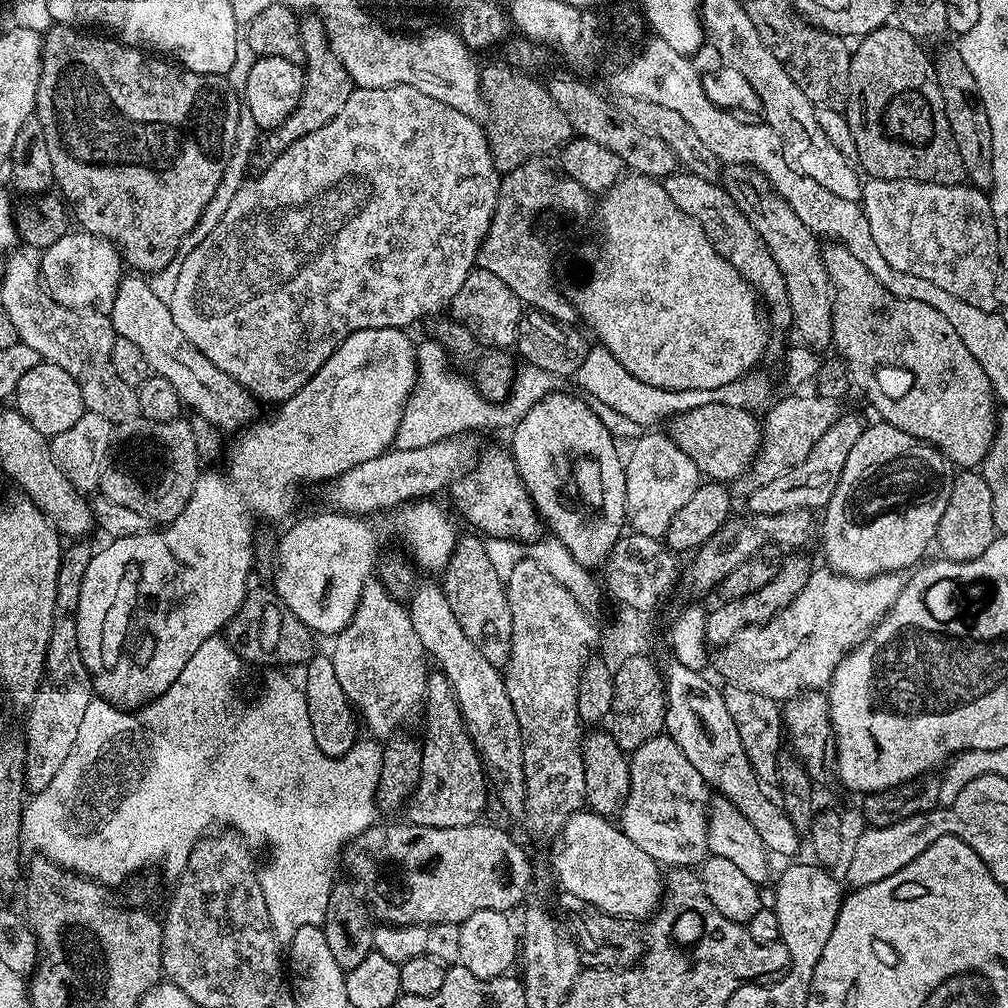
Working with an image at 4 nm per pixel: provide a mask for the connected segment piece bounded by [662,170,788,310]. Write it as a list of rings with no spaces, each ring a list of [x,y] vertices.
[[[677,170],[672,175],[663,177],[662,183],[674,206],[678,206],[682,214],[692,216],[700,223],[717,254],[729,260],[734,270],[738,270],[738,274],[746,278],[746,282],[756,289],[759,299],[781,310],[787,309],[786,278],[782,278],[778,262],[774,262],[766,242],[762,242],[758,230],[750,226],[746,214],[732,201],[727,190],[719,183],[698,178],[687,170]]]

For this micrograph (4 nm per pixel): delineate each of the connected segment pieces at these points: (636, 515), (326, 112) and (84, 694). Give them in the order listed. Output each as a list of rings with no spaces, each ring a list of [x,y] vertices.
[[[648,430],[631,446],[632,453],[627,453],[624,473],[626,474],[626,520],[631,531],[638,535],[650,535],[657,538],[667,533],[674,514],[686,506],[690,494],[700,487],[700,471],[690,462],[682,450],[663,431]]]
[[[312,18],[309,24],[305,23],[300,29],[300,41],[304,47],[303,63],[306,65],[302,98],[294,114],[290,114],[290,118],[286,118],[282,126],[273,128],[267,133],[269,153],[272,154],[285,152],[290,145],[298,142],[298,138],[314,134],[314,130],[322,130],[322,126],[326,126],[326,122],[333,120],[338,110],[346,106],[350,94],[354,91],[352,79],[348,77],[342,62],[332,53],[332,47],[328,45],[328,35],[322,21]]]
[[[72,542],[63,549],[62,563],[58,570],[56,597],[54,598],[54,622],[50,634],[50,646],[44,664],[44,677],[36,691],[36,697],[26,710],[28,728],[32,731],[32,740],[28,744],[28,753],[24,763],[24,783],[29,793],[35,794],[46,790],[54,774],[64,765],[78,738],[78,729],[82,726],[82,717],[86,706],[94,698],[92,675],[82,662],[82,650],[78,646],[78,598],[82,594],[82,580],[86,566],[94,551],[88,542]]]

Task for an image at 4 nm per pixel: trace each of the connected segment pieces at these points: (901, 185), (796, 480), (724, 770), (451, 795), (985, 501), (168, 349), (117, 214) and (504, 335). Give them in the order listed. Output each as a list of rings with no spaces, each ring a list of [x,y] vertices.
[[[872,178],[863,185],[862,207],[866,222],[870,222],[874,246],[878,246],[878,254],[886,258],[893,270],[914,274],[914,278],[926,278],[926,282],[934,282],[934,286],[946,290],[946,294],[954,294],[954,298],[962,298],[962,302],[970,302],[970,306],[981,310],[997,307],[996,271],[1000,268],[1002,245],[1000,235],[996,233],[992,201],[981,189],[967,183],[923,184],[917,180]]]
[[[840,415],[826,434],[819,438],[810,454],[807,454],[800,465],[775,479],[774,482],[769,482],[746,496],[747,511],[754,516],[758,514],[777,516],[783,512],[803,508],[822,510],[830,502],[840,481],[842,466],[846,466],[846,458],[850,458],[850,450],[854,450],[854,442],[858,442],[858,438],[862,438],[865,427],[865,421],[860,421],[856,416]]]
[[[671,662],[662,668],[664,694],[668,708],[664,712],[666,735],[678,742],[682,754],[690,758],[690,766],[702,774],[709,789],[724,796],[738,806],[745,818],[758,830],[758,838],[768,847],[769,853],[796,852],[800,848],[801,833],[790,822],[783,807],[767,796],[765,785],[760,783],[752,763],[746,758],[742,738],[738,738],[738,726],[726,710],[724,693],[707,680],[703,671],[688,668],[681,662]]]
[[[440,670],[429,671],[425,686],[422,714],[427,719],[424,724],[424,740],[422,739],[422,766],[418,786],[412,792],[406,805],[407,823],[418,826],[434,826],[435,828],[453,828],[454,826],[470,826],[481,819],[484,807],[488,804],[488,788],[490,780],[486,775],[486,764],[481,753],[477,752],[476,744],[468,732],[468,725],[464,722],[459,702],[450,681]]]
[[[960,470],[952,477],[952,489],[950,490],[950,502],[946,502],[946,510],[942,514],[942,522],[936,527],[935,547],[940,547],[939,555],[946,560],[954,562],[970,562],[978,558],[990,546],[990,542],[996,540],[998,533],[994,526],[994,513],[990,507],[990,486],[986,486],[986,478],[976,470]]]
[[[128,275],[121,279],[115,296],[110,300],[110,319],[117,337],[134,342],[134,346],[142,350],[149,369],[155,375],[166,378],[166,382],[178,390],[181,401],[193,408],[191,411],[195,415],[206,418],[214,427],[228,434],[236,434],[249,427],[257,419],[256,397],[230,378],[230,374],[218,370],[218,366],[214,366],[188,341],[182,330],[178,330],[168,309],[168,301],[155,296],[151,283],[143,275]]]
[[[56,24],[42,36],[44,61],[42,62],[34,116],[37,121],[40,119],[38,128],[43,133],[45,144],[49,148],[54,184],[57,189],[60,187],[61,194],[59,193],[59,195],[65,201],[68,199],[74,207],[80,208],[79,227],[85,232],[93,232],[95,236],[101,236],[104,240],[115,244],[123,263],[127,267],[128,264],[132,267],[129,269],[140,274],[161,272],[169,262],[181,255],[182,238],[186,238],[186,234],[190,234],[190,230],[194,230],[194,226],[198,226],[198,218],[202,218],[202,210],[206,206],[206,202],[210,202],[210,198],[214,198],[214,190],[218,190],[218,182],[222,182],[222,174],[226,174],[226,166],[230,162],[232,151],[236,145],[238,122],[242,115],[242,100],[227,76],[198,74],[176,62],[167,64],[166,61],[159,60],[159,58],[164,59],[159,55],[149,54],[144,48],[132,48],[129,44],[124,44],[111,35],[91,36],[88,32],[91,31],[81,30],[76,26]]]
[[[477,266],[466,278],[466,282],[462,282],[462,290],[454,294],[450,311],[451,319],[463,325],[479,343],[481,340],[484,344],[493,344],[493,349],[508,350],[516,343],[518,322],[526,308],[514,290],[510,290],[510,286],[498,278],[498,274],[490,274],[490,270]]]

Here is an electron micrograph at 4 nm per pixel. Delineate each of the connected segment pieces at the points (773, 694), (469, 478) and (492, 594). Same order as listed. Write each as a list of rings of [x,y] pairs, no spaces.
[[[827,566],[817,567],[808,575],[806,586],[798,598],[794,598],[794,602],[787,604],[777,616],[765,624],[744,628],[727,644],[717,647],[716,668],[724,682],[742,690],[754,690],[754,694],[766,694],[766,698],[777,702],[787,702],[809,690],[827,689],[838,662],[854,651],[884,619],[894,602],[898,602],[898,594],[902,594],[905,583],[905,577],[898,572],[883,572],[868,580],[855,580],[833,572]]]
[[[498,448],[485,449],[474,468],[450,486],[450,493],[457,510],[481,535],[492,539],[537,541],[544,531],[544,524],[532,496],[518,474],[511,453]]]
[[[461,535],[447,568],[443,569],[442,587],[454,610],[462,631],[474,642],[474,647],[496,668],[503,669],[510,658],[510,638],[512,637],[512,615],[508,601],[508,588],[501,580],[494,562],[486,554],[484,540],[479,535]]]

